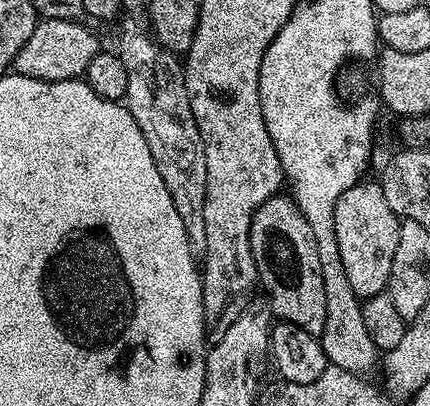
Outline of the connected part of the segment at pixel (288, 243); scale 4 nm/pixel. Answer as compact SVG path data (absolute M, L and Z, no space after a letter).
M276 195L265 199L260 206L257 206L251 221L251 247L258 273L257 281L261 289L267 292L265 301L272 314L279 321L287 321L316 335L322 334L325 327L325 283L321 283L317 242L313 239L309 223L305 223L305 215L301 215L301 211L290 196Z

